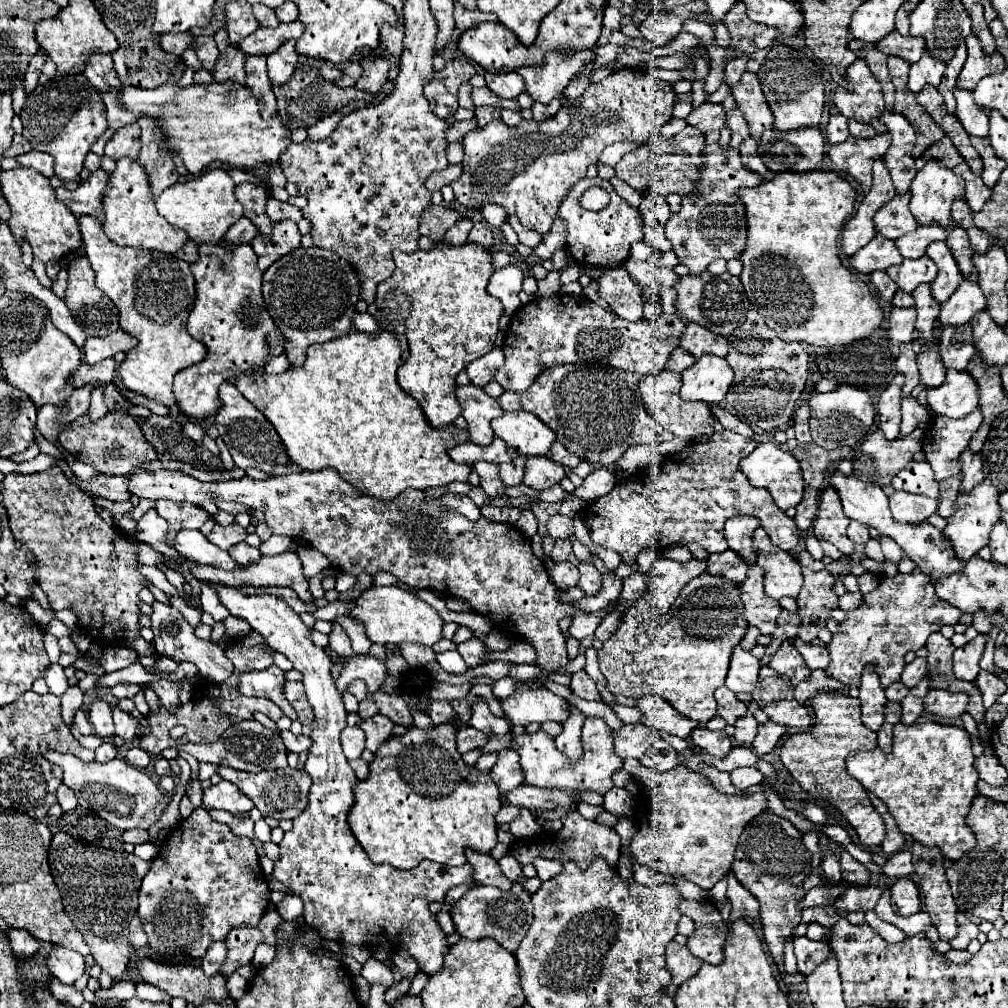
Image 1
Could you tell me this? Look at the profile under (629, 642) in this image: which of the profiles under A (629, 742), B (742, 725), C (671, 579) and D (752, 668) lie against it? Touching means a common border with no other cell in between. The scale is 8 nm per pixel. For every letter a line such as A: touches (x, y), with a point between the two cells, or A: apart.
A: apart
B: apart
C: touches (674, 600)
D: touches (729, 664)

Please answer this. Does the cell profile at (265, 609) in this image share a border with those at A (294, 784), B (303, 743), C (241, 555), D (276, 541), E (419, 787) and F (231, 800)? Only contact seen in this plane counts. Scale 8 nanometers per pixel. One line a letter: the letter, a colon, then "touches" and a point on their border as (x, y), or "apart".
A: touches (308, 794)
B: touches (311, 745)
C: apart
D: apart
E: touches (386, 862)
F: apart

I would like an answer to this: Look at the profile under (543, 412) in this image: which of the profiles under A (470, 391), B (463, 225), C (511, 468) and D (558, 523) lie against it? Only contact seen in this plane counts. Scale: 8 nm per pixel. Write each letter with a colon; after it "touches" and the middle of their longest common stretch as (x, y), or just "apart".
A: touches (499, 405)
B: apart
C: apart
D: apart

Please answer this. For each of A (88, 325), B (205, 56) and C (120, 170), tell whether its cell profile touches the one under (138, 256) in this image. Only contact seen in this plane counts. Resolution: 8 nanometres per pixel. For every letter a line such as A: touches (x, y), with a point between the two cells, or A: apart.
A: touches (103, 291)
B: apart
C: touches (132, 246)

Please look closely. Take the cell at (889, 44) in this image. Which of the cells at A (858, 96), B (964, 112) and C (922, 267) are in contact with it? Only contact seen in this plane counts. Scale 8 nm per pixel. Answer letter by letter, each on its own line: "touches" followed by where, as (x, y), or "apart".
A: apart
B: apart
C: apart

